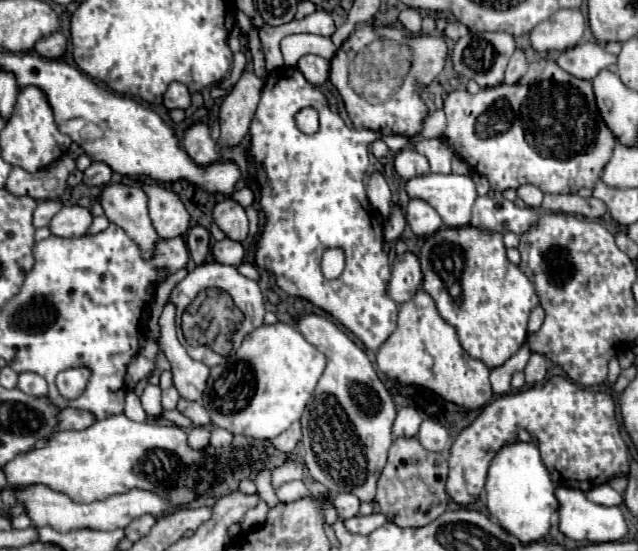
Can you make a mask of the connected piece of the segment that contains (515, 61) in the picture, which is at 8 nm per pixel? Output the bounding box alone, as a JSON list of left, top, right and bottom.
[503,50,529,84]

